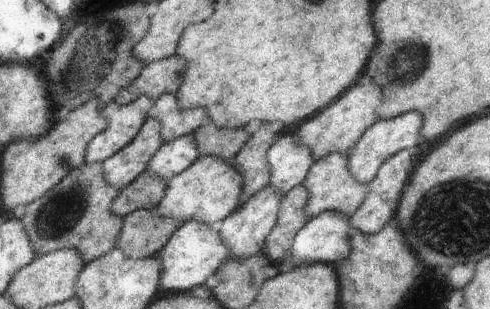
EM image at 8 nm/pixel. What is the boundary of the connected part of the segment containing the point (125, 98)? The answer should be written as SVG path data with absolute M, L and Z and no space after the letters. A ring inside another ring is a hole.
M177 54L146 63L141 76L133 84L121 90L113 102L129 104L140 96L148 96L155 102L165 93L175 93L183 82L187 60Z

